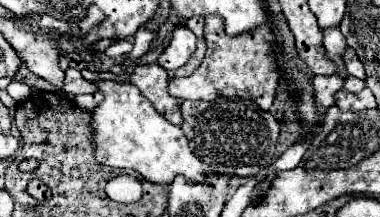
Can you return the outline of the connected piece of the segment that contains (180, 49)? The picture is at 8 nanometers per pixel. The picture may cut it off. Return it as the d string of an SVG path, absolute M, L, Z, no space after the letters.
M176 27L170 47L160 55L158 65L166 71L176 71L186 65L190 55L196 51L196 35L188 27Z

